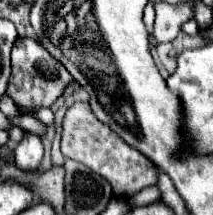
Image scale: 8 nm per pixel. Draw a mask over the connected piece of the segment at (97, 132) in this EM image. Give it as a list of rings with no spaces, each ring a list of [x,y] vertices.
[[[82,101],[66,109],[64,123],[62,123],[62,155],[66,159],[86,165],[90,171],[108,179],[114,193],[120,195],[136,195],[140,189],[158,183],[156,165],[148,157],[144,157],[138,149],[122,141],[122,137],[114,133],[108,125],[100,123],[98,117],[92,113],[90,105]]]

